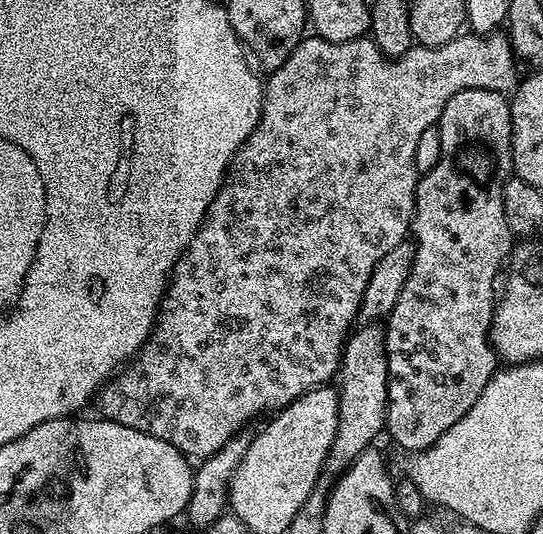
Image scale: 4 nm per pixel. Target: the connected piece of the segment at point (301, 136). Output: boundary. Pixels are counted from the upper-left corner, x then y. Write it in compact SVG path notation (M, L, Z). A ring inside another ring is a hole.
M458 34L455 39L438 48L414 46L396 58L384 56L368 35L338 44L320 38L305 38L289 55L287 62L283 62L281 68L272 69L268 73L269 80L267 76L263 84L265 97L261 107L261 120L252 134L245 139L244 146L233 156L227 179L215 194L204 222L173 267L149 339L132 361L126 363L96 393L95 405L97 404L101 411L98 413L104 419L131 426L131 430L139 430L155 438L163 438L163 442L171 442L171 446L175 446L185 456L202 462L219 451L229 439L238 435L248 420L253 420L264 412L276 413L295 402L295 398L299 398L304 392L328 385L332 381L329 379L338 375L346 339L358 319L364 290L376 263L410 235L419 179L415 166L415 146L423 130L434 127L440 121L443 106L447 106L450 98L463 90L478 88L509 94L519 83L519 60L514 55L508 35L465 35Z

